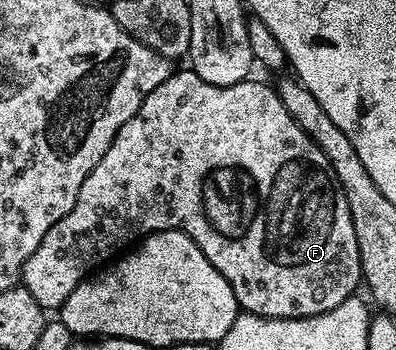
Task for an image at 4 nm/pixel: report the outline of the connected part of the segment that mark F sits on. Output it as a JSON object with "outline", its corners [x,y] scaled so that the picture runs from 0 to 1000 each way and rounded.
{"outline":[[[437,203],[434,217],[419,223],[409,246],[399,246],[399,257],[389,257],[366,280],[348,326],[328,337],[328,349],[318,349],[308,371],[298,371],[268,440],[258,440],[258,451],[237,474],[217,520],[207,520],[177,611],[167,611],[167,623],[126,646],[126,657],[116,657],[116,680],[96,691],[96,714],[86,714],[76,737],[66,737],[56,780],[58,820],[68,823],[76,840],[86,840],[86,863],[96,863],[96,874],[106,874],[114,886],[149,886],[167,863],[167,851],[187,840],[192,820],[225,783],[270,757],[285,734],[311,723],[326,703],[341,700],[356,680],[432,651],[455,654],[495,694],[500,714],[520,726],[540,771],[551,771],[551,783],[561,783],[581,809],[583,826],[591,829],[591,851],[604,863],[609,883],[646,903],[735,914],[811,903],[823,897],[823,886],[843,886],[843,874],[874,863],[879,849],[902,831],[899,820],[907,826],[914,811],[904,680],[894,669],[894,634],[884,623],[884,589],[874,577],[874,554],[843,497],[838,466],[780,394],[773,371],[763,371],[763,360],[753,360],[753,349],[732,337],[722,303],[712,303],[712,280],[694,249],[684,237],[654,240],[644,223],[614,229],[591,246],[540,246],[530,234],[510,234],[510,223],[500,223],[500,211],[490,203]]]}

